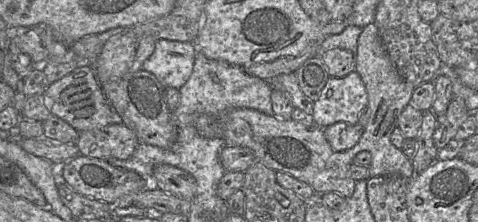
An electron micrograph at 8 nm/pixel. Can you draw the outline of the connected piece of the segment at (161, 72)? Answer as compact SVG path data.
M156 40L154 52L142 69L152 73L164 87L179 90L192 74L197 52L194 42Z

